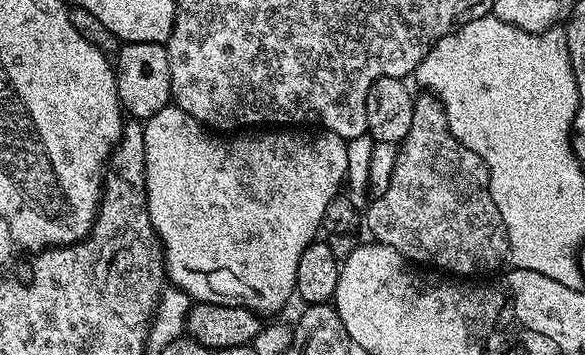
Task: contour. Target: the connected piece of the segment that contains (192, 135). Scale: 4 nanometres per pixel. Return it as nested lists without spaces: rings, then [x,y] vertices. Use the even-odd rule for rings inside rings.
[[[171,103],[163,111],[148,118],[143,125],[145,131],[145,194],[147,195],[147,211],[151,215],[151,223],[161,241],[165,258],[165,272],[168,280],[176,288],[189,295],[194,302],[216,305],[219,299],[228,299],[234,305],[242,305],[258,315],[277,313],[295,293],[295,271],[299,271],[299,255],[312,245],[321,229],[323,211],[327,211],[327,203],[338,196],[340,187],[345,181],[346,157],[349,150],[344,137],[324,131],[294,131],[289,127],[273,127],[268,131],[245,131],[240,135],[211,135],[210,130],[187,115],[176,103]]]

